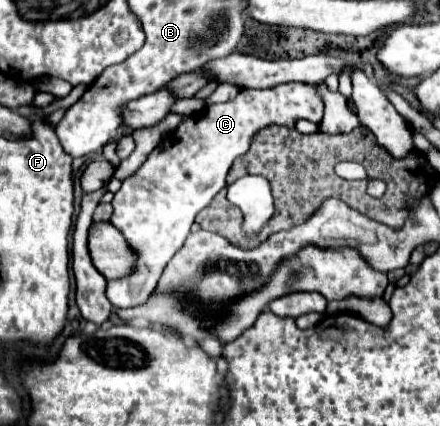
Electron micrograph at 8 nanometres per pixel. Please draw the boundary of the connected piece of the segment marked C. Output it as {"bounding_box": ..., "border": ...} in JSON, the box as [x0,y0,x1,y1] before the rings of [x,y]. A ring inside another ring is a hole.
{"bounding_box":[107,83,323,307],"border":[[[281,83],[271,89],[241,89],[233,101],[213,103],[205,107],[205,111],[197,113],[195,117],[185,117],[179,123],[179,127],[173,133],[169,133],[149,153],[147,161],[133,175],[123,179],[121,189],[115,193],[111,201],[115,209],[111,215],[111,225],[117,227],[117,231],[127,239],[127,245],[135,251],[135,263],[133,263],[133,271],[127,277],[107,281],[107,299],[111,301],[113,307],[137,307],[147,301],[163,269],[167,267],[171,257],[183,247],[185,239],[189,237],[195,215],[211,203],[211,199],[221,191],[221,187],[225,187],[225,175],[231,163],[249,149],[251,137],[259,129],[273,125],[273,123],[293,127],[297,119],[309,119],[313,123],[319,123],[323,119],[321,97],[313,93],[311,85]]]}

